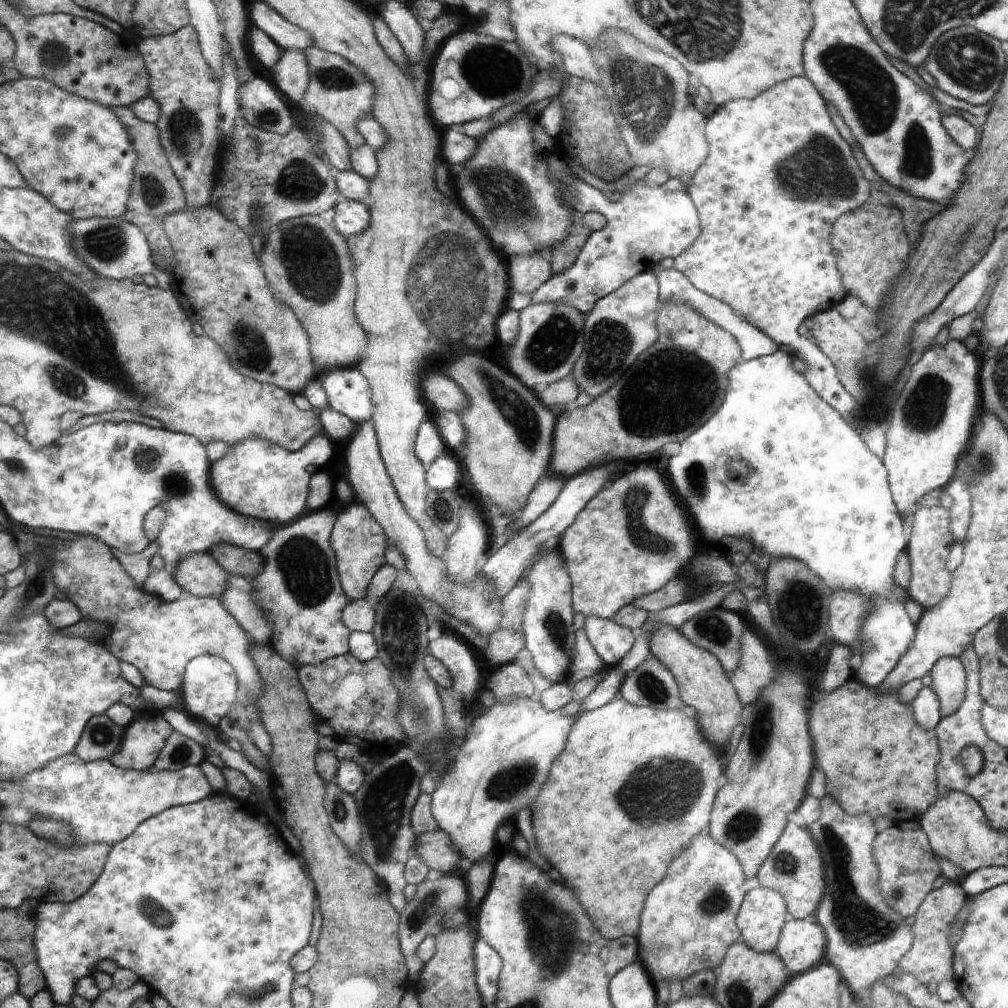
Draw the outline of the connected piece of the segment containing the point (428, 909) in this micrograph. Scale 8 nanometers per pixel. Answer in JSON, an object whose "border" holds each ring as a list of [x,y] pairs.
{"border":[[[444,874],[437,880],[425,880],[417,884],[414,898],[407,901],[404,910],[401,910],[401,950],[408,960],[411,980],[419,980],[425,965],[417,955],[420,943],[426,936],[440,928],[441,919],[450,908],[466,908],[467,900],[468,891],[465,882],[450,874]]]}

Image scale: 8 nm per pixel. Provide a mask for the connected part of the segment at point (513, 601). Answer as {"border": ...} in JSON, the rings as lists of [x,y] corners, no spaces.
{"border":[[[524,577],[512,587],[512,590],[506,593],[505,597],[501,598],[504,616],[500,622],[500,629],[521,630],[525,604],[529,599],[529,590],[529,582]]]}

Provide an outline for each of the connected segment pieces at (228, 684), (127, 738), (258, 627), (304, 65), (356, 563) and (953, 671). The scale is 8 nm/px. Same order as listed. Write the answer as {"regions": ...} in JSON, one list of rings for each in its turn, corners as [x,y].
{"regions":[[[[218,655],[197,656],[188,662],[188,666],[180,688],[183,704],[192,717],[205,721],[210,727],[218,728],[218,722],[230,712],[242,693],[234,669],[226,659]]],[[[156,709],[134,713],[134,720],[125,728],[120,748],[109,758],[116,766],[143,771],[153,768],[174,729]]],[[[228,574],[228,584],[219,597],[224,608],[232,614],[240,628],[256,643],[270,643],[271,623],[252,598],[253,582],[240,575]]],[[[283,51],[274,65],[271,79],[292,102],[301,104],[309,83],[308,63],[303,51]]],[[[353,501],[338,514],[333,526],[331,542],[336,554],[342,590],[348,595],[350,602],[353,602],[366,598],[366,589],[370,579],[385,562],[384,550],[386,550],[387,538],[382,527],[362,503]]],[[[942,657],[930,672],[931,688],[940,703],[941,718],[954,714],[965,697],[967,674],[962,661],[956,657]]]]}

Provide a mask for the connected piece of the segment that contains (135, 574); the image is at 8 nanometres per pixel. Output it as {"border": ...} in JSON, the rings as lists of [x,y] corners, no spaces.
{"border":[[[149,541],[148,546],[141,553],[128,554],[112,547],[112,554],[124,568],[124,571],[136,582],[140,588],[145,588],[145,580],[150,575],[150,560],[158,553],[159,542]]]}

